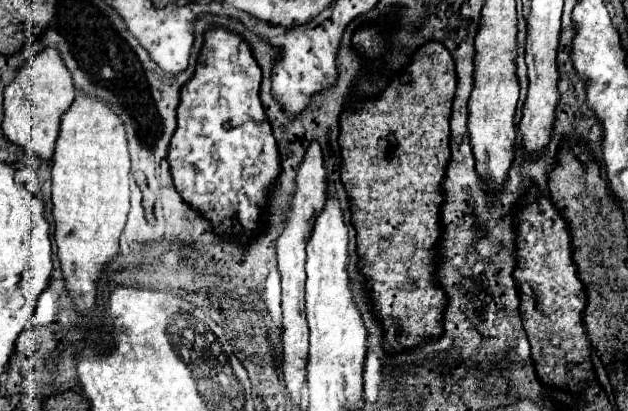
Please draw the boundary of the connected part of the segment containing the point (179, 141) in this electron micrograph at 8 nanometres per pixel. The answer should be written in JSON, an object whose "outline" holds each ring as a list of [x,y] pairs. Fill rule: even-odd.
{"outline":[[[209,28],[205,42],[197,58],[195,72],[181,88],[181,100],[177,108],[177,130],[169,144],[169,166],[175,188],[183,200],[199,210],[221,234],[237,236],[239,240],[251,238],[255,228],[261,228],[265,198],[271,182],[279,176],[279,152],[271,134],[271,124],[259,100],[261,68],[251,56],[251,46],[241,34],[227,28]]]}

